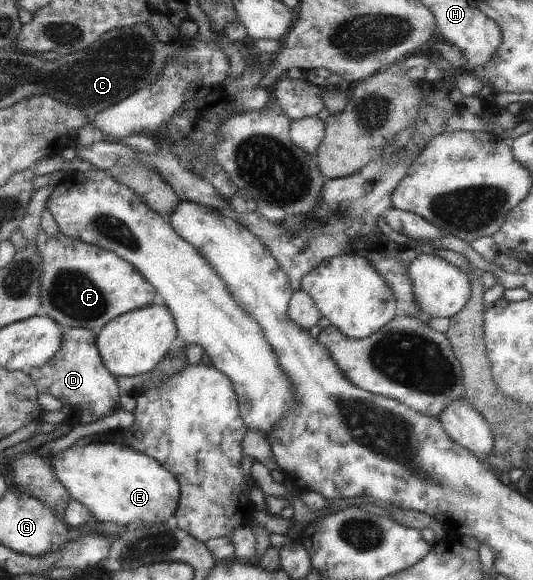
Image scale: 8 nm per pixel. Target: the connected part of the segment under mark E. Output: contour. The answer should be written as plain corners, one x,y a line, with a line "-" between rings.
88,436
81,438
70,448
52,457
52,471
56,479
62,483
62,487
66,487
70,498
82,503
98,521
110,521
119,527
153,525
166,522
169,517
175,516
178,508
180,487
174,474
153,457
148,457
145,453
140,453
126,445
118,445
110,441
102,443

